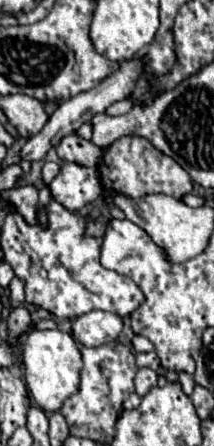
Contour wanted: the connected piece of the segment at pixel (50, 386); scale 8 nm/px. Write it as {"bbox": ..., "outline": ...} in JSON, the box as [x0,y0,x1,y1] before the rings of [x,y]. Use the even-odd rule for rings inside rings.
{"bbox":[22,330,82,412],"outline":[[[32,330],[28,334],[28,340],[22,348],[24,356],[24,378],[26,386],[34,398],[34,402],[44,412],[58,412],[62,408],[62,402],[78,392],[80,384],[80,370],[82,370],[82,356],[76,340],[60,330]]]}

